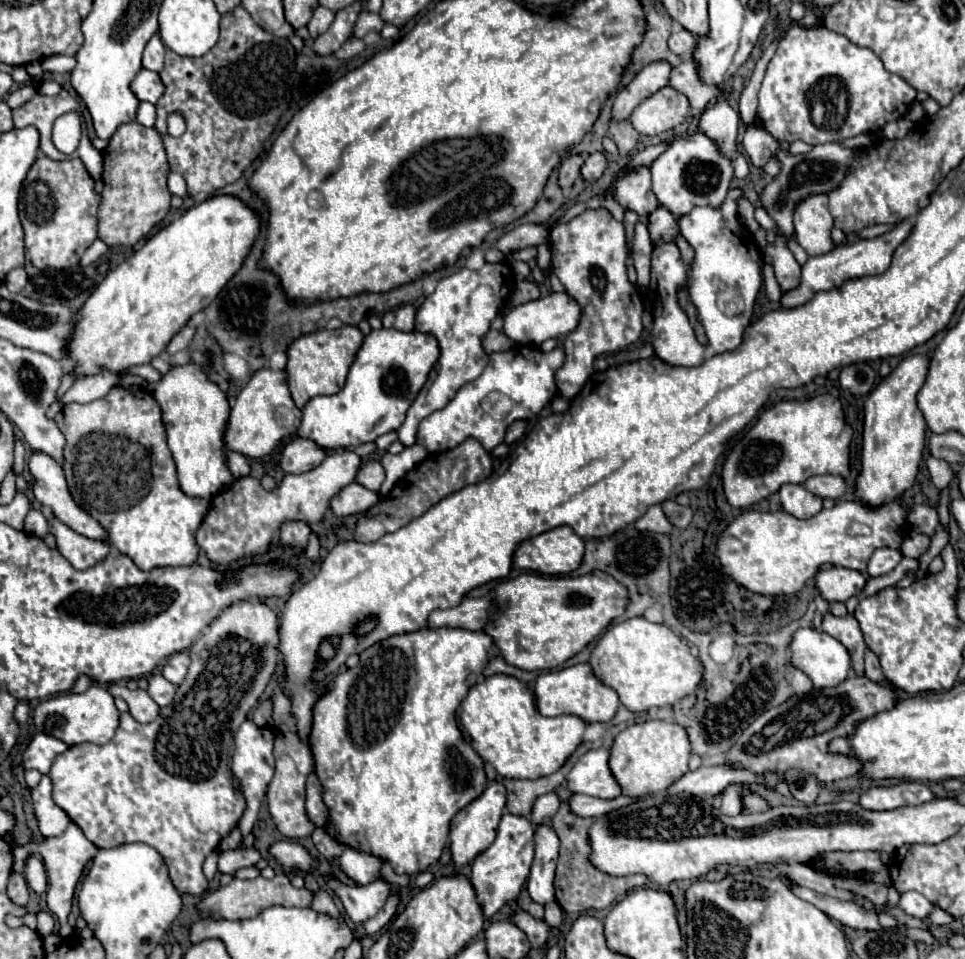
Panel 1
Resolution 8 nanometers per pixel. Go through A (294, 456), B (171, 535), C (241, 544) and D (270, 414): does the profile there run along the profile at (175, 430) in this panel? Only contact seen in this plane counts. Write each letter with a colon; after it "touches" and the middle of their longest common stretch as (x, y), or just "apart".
A: apart
B: touches (172, 455)
C: touches (222, 489)
D: touches (226, 427)

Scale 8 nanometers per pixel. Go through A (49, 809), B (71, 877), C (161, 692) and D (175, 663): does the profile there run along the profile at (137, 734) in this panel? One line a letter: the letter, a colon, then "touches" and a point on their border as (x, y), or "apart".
A: touches (58, 805)
B: touches (85, 834)
C: touches (172, 699)
D: touches (188, 668)

